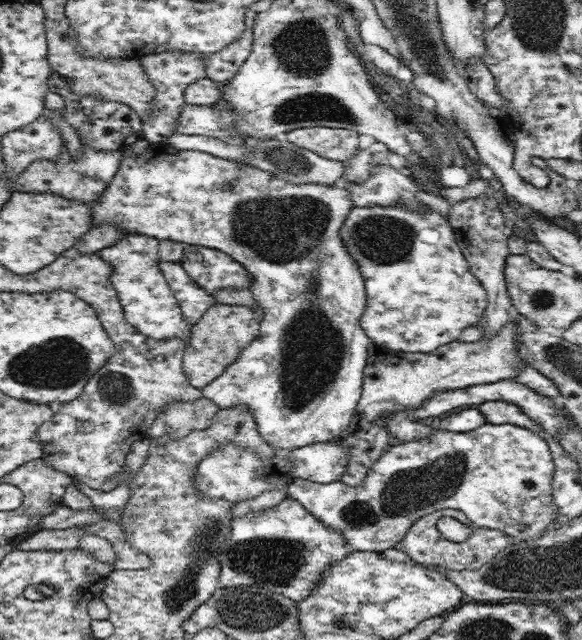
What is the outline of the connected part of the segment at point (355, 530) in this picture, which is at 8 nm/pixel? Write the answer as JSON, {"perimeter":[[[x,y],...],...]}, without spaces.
{"perimeter":[[[487,422],[484,426],[478,427],[473,431],[466,431],[464,434],[446,431],[440,428],[424,440],[417,439],[417,441],[408,443],[401,442],[399,445],[388,447],[388,449],[380,456],[380,459],[376,460],[376,463],[371,467],[371,470],[368,471],[364,481],[359,483],[356,487],[345,484],[341,479],[333,481],[332,483],[316,483],[310,480],[293,478],[293,480],[287,485],[287,488],[288,496],[302,504],[302,507],[304,507],[306,511],[309,511],[309,513],[314,515],[314,517],[320,520],[326,527],[329,527],[334,531],[341,531],[345,542],[352,549],[361,552],[381,553],[385,549],[394,548],[395,545],[406,535],[409,527],[413,523],[416,523],[417,519],[433,513],[434,511],[448,508],[462,511],[466,514],[468,519],[470,519],[471,525],[500,530],[506,533],[506,535],[509,535],[512,541],[527,540],[528,538],[539,536],[550,524],[555,523],[556,516],[558,515],[558,508],[556,508],[554,500],[552,500],[553,495],[551,490],[554,470],[554,462],[551,456],[551,451],[549,450],[549,445],[536,433],[533,433],[524,427],[517,427],[508,423],[495,425]]]}

